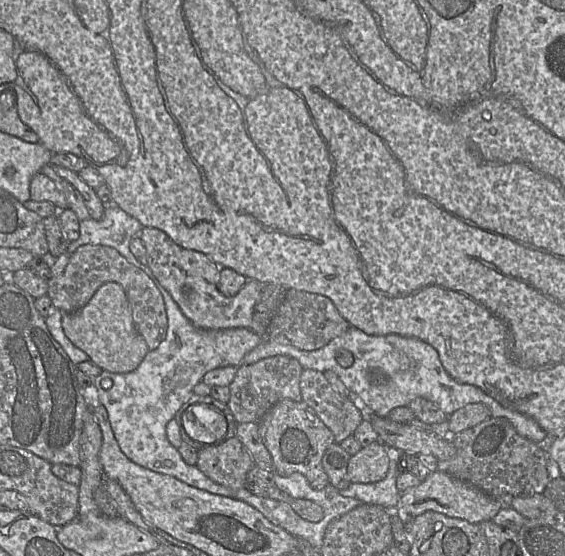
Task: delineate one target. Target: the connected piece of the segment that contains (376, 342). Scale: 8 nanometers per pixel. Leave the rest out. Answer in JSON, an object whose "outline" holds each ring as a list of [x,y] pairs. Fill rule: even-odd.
{"outline":[[[350,326],[344,334],[314,351],[299,350],[290,345],[263,340],[244,356],[242,364],[252,365],[274,356],[294,358],[304,370],[313,369],[322,373],[333,371],[349,389],[352,397],[370,414],[387,417],[392,409],[408,407],[409,403],[417,397],[434,402],[448,417],[468,404],[483,403],[490,409],[492,417],[508,419],[522,437],[538,444],[546,444],[548,441],[548,434],[533,418],[503,407],[474,385],[455,381],[442,365],[437,350],[418,338],[403,337],[396,334],[368,335],[356,327]],[[338,349],[345,349],[352,353],[354,361],[349,368],[343,368],[337,363],[335,353]],[[370,369],[380,369],[385,382],[380,385],[371,384],[368,380]]]}

